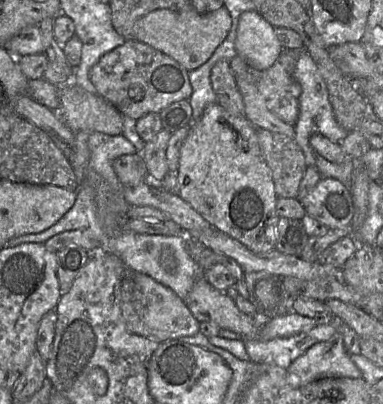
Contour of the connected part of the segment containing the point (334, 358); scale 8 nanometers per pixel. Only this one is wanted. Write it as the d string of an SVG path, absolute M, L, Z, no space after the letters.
M334 316L331 322L325 324L333 325L336 328L336 333L330 339L312 345L287 368L288 383L290 385L304 386L326 377L362 377L362 372L344 349L343 337L341 335L341 326L345 325L344 322L339 317Z

